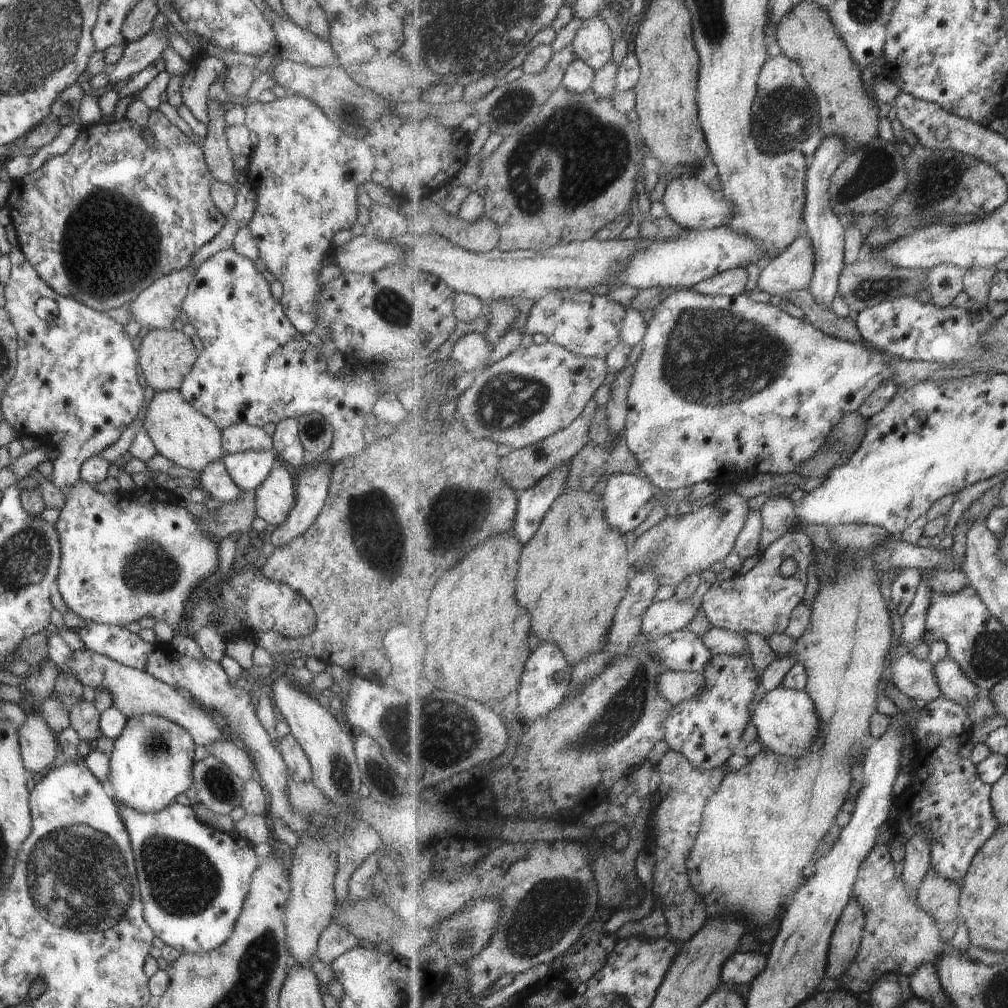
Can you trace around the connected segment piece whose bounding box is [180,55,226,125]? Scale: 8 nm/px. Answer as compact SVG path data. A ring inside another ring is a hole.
M205 55L196 67L189 68L182 76L180 94L192 115L204 125L207 122L207 88L222 73L225 63L217 57Z

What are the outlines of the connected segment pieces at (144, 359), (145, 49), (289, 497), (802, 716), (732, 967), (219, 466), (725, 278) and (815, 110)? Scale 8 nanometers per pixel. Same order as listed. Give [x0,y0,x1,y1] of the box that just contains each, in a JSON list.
[[136,328,197,392],[103,27,168,86],[254,466,295,524],[752,685,820,757],[725,953,768,985],[199,459,243,504],[692,267,749,297],[752,54,821,156]]

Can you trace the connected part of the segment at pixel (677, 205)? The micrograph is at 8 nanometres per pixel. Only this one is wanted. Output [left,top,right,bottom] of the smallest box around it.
[661,175,734,232]

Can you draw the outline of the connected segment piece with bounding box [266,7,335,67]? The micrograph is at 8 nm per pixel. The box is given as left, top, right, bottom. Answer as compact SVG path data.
M267 7L266 11L273 20L275 48L283 61L295 61L312 67L328 67L331 64L335 54L327 39L316 37L289 19L283 20Z

